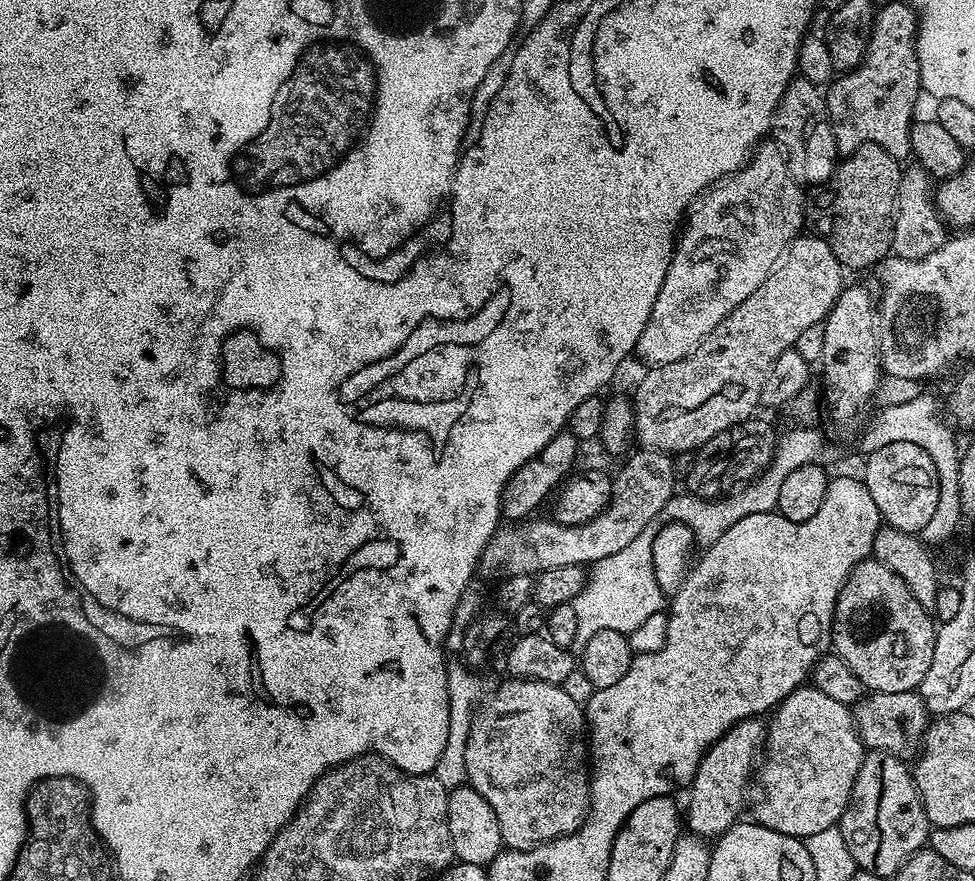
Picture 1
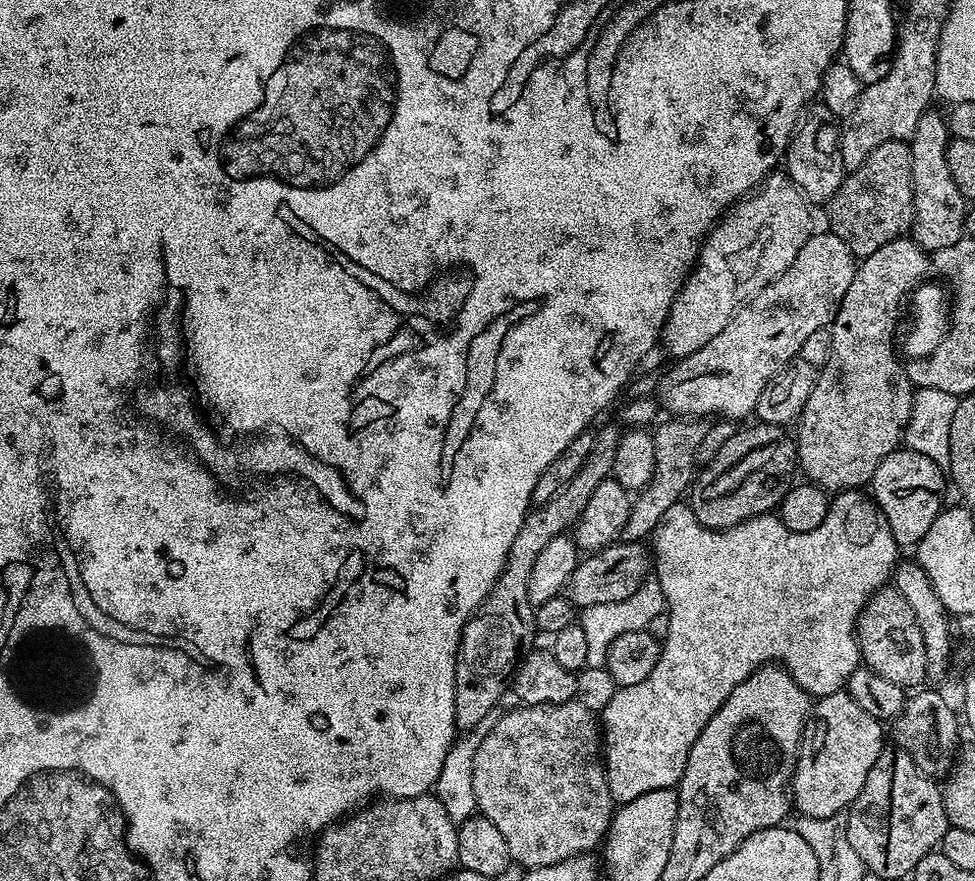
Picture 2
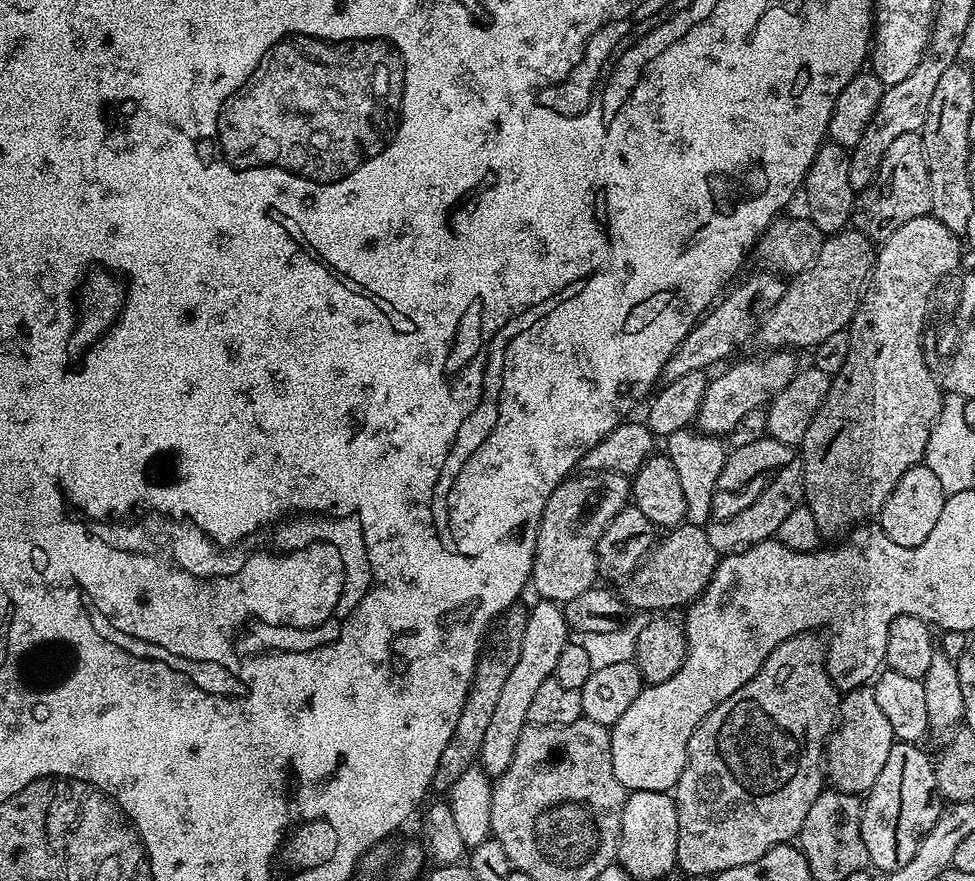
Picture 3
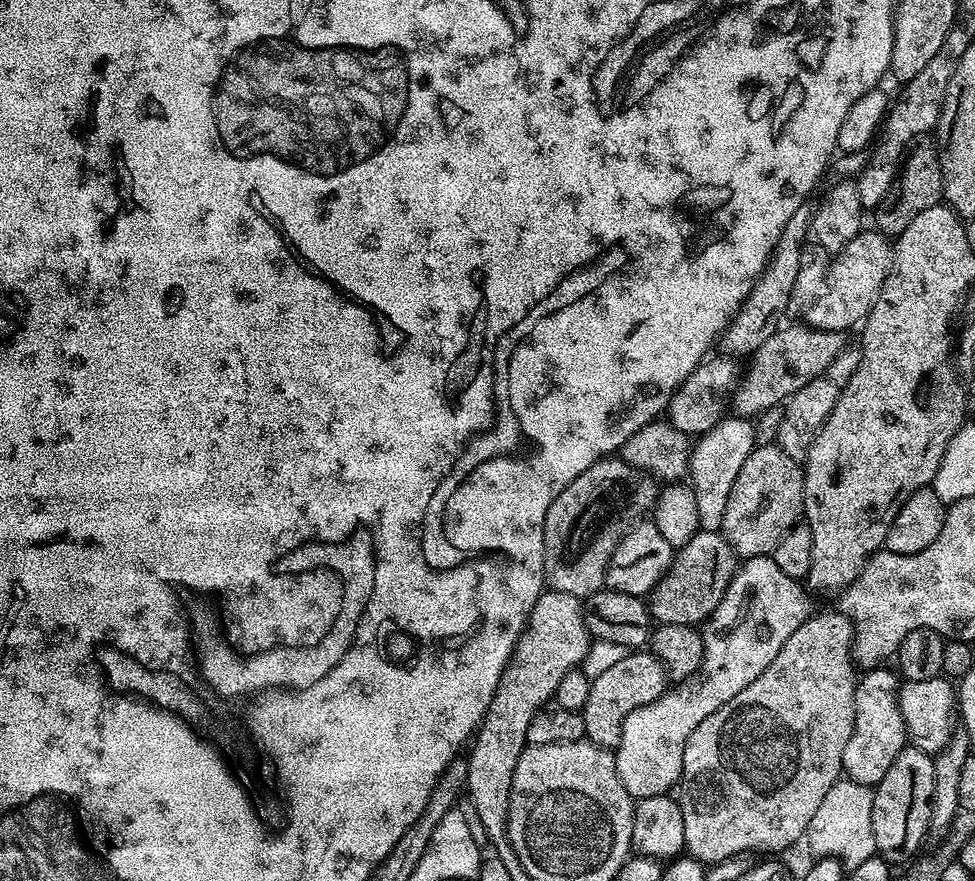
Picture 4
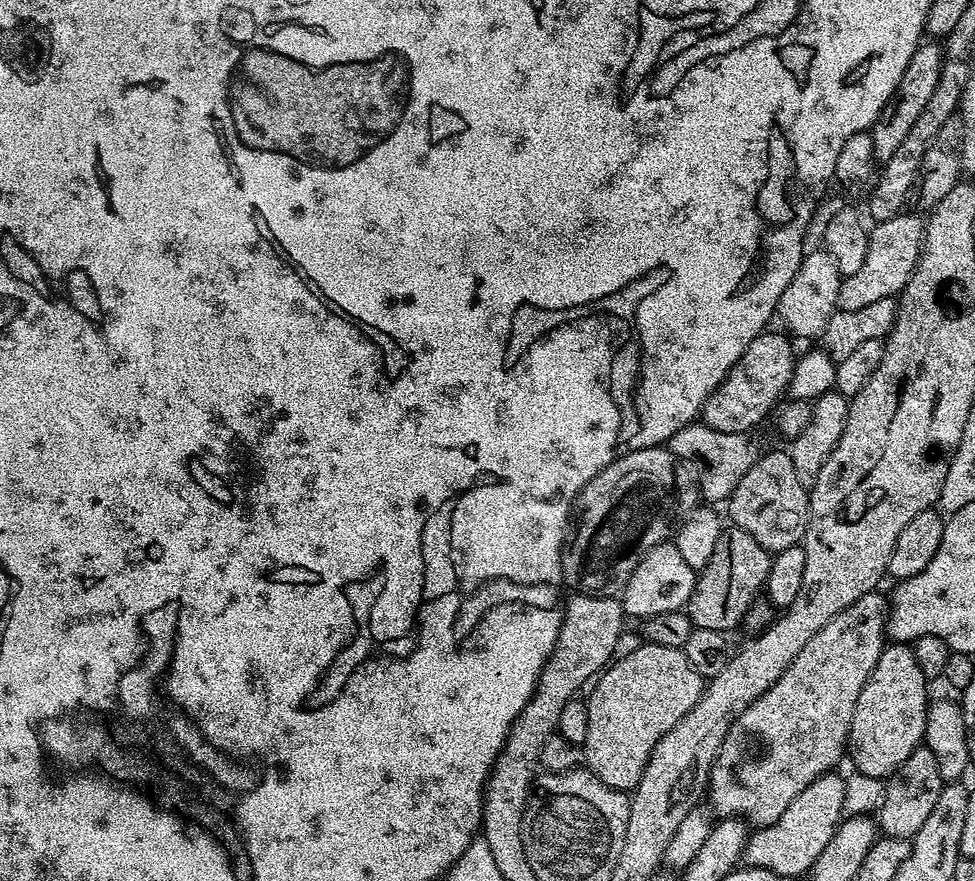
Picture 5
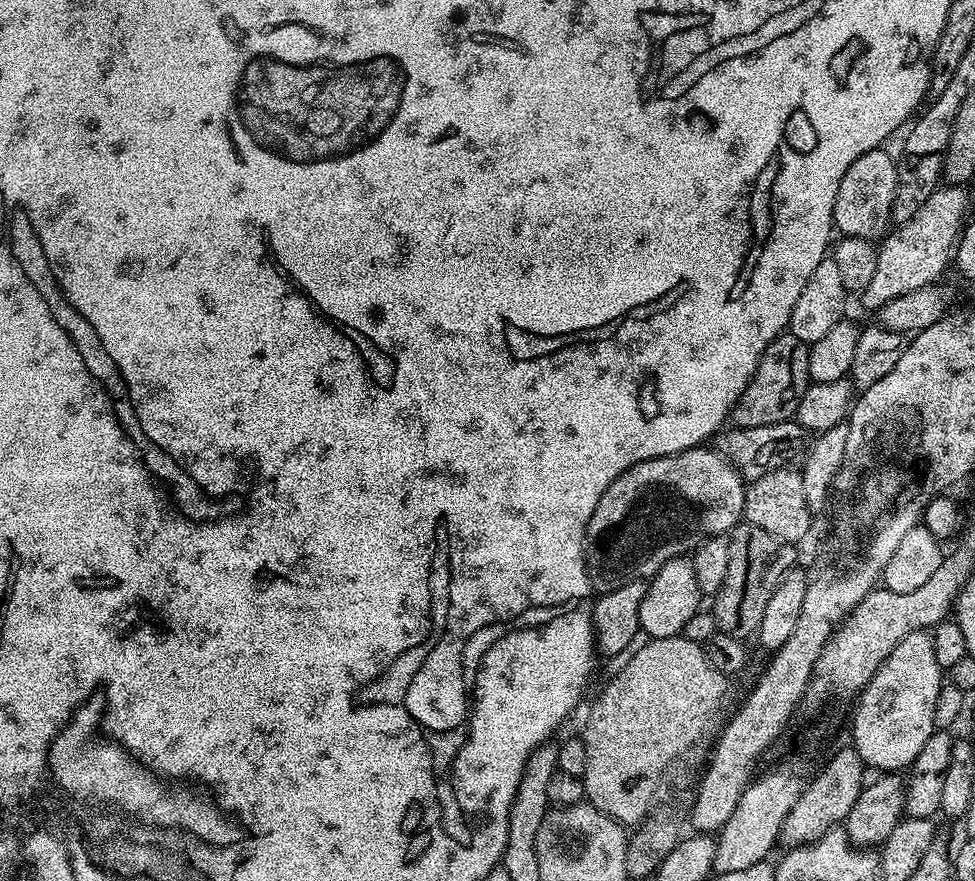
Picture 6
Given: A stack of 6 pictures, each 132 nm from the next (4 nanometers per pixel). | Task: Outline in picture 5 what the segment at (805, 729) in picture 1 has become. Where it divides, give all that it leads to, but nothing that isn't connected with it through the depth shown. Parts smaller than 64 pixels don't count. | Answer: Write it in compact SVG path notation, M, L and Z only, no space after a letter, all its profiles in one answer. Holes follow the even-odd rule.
M892 642L884 647L882 654L878 658L878 662L874 666L874 670L870 674L870 678L866 682L866 686L862 686L862 694L858 694L858 706L854 706L854 718L850 722L850 730L848 731L848 747L846 749L847 755L852 756L852 764L857 773L862 775L869 775L870 778L884 780L897 772L902 766L902 762L906 762L906 758L910 758L910 754L916 748L921 747L924 739L924 731L926 730L926 718L928 717L928 706L930 703L930 695L928 696L928 684L930 684L929 677L922 674L922 666L918 666L918 658L914 656L914 650L911 646L904 642Z

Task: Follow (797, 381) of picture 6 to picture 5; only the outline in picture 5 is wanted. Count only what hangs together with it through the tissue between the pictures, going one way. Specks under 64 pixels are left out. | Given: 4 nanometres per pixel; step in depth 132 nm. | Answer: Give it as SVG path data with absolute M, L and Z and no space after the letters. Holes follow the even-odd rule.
M766 330L761 336L754 338L754 342L750 342L750 346L746 346L742 358L738 358L738 362L734 362L734 366L728 371L727 378L712 391L702 409L703 424L714 430L722 430L722 434L751 433L752 428L758 427L768 415L769 419L777 405L785 399L798 356L796 352L792 353L791 342L793 343L793 341L783 331L780 331L781 333L772 331Z

